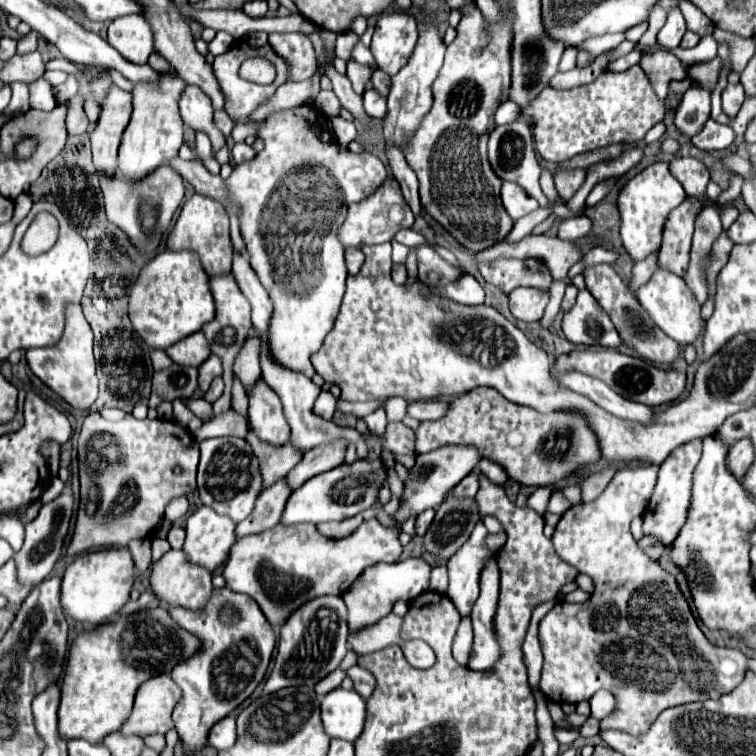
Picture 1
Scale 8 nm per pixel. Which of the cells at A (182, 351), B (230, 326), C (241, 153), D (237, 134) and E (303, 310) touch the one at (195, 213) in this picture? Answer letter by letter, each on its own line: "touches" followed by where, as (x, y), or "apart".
A: apart
B: touches (221, 274)
C: apart
D: apart
E: touches (208, 197)

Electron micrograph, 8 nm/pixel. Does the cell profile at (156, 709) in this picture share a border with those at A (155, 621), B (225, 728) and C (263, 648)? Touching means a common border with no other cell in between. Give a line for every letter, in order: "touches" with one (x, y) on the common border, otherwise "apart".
A: touches (135, 694)
B: apart
C: touches (177, 700)

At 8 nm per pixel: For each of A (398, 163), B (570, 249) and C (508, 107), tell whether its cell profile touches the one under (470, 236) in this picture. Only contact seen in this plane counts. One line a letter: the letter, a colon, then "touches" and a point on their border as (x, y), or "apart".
A: touches (415, 175)
B: touches (489, 247)
C: touches (495, 112)

